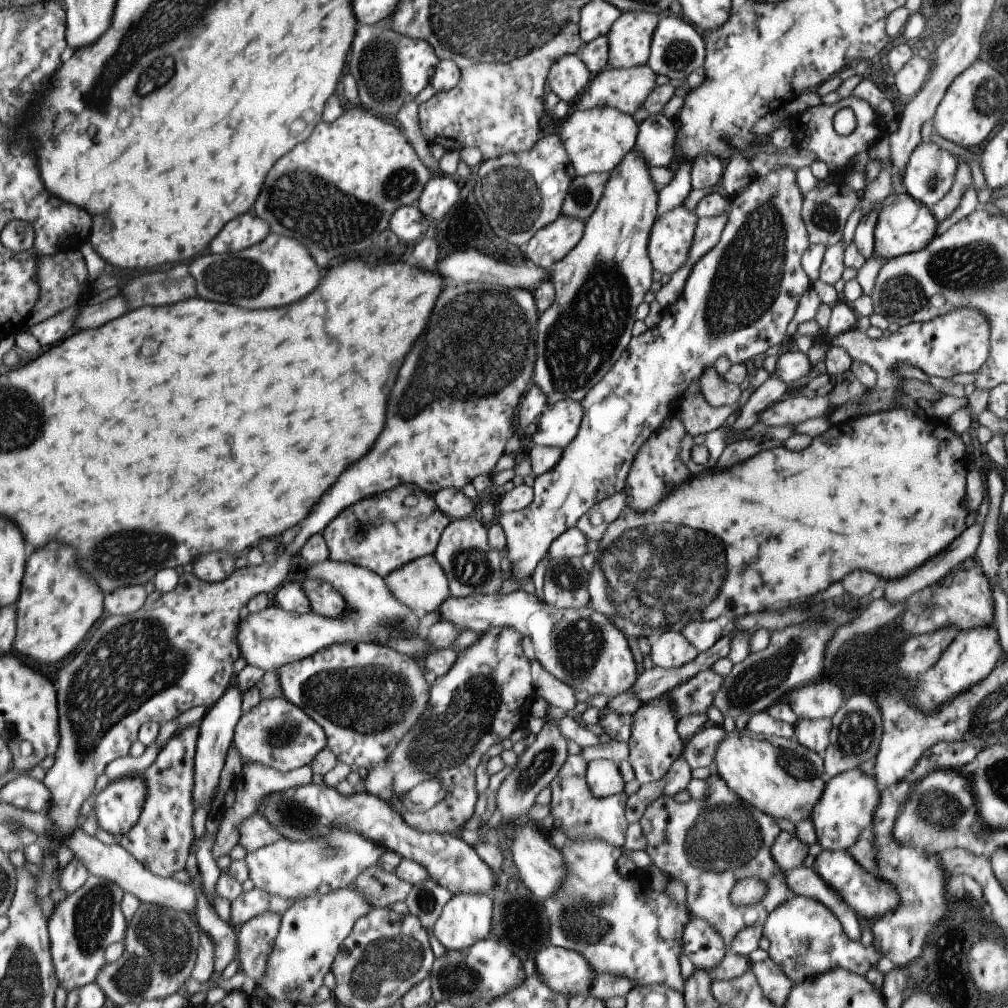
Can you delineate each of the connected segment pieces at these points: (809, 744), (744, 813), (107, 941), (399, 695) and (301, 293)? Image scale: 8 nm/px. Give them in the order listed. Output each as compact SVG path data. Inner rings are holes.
M799 719L795 723L794 739L808 750L815 754L824 756L829 746L830 730L832 720L820 719Z
M714 764L710 768L711 776L706 781L710 788L709 798L676 803L672 797L661 793L660 797L646 808L639 824L647 843L644 851L648 853L653 864L669 879L684 882L687 906L692 917L704 920L710 929L718 932L728 952L739 931L756 924L764 924L770 913L795 894L787 886L785 875L771 856L771 847L781 832L776 820L740 799L722 778L718 777ZM749 877L758 878L765 883L765 896L755 904L735 906L730 899L731 891L740 880Z
M88 875L86 883L78 891L70 893L63 902L56 904L47 927L50 955L58 986L67 993L94 983L106 964L106 946L124 942L128 922L121 912L123 894L118 884Z
M377 643L333 645L309 658L282 666L278 672L282 696L322 726L327 748L332 750L337 762L367 771L385 764L405 734L416 726L418 716L427 708L431 690L422 662Z
M270 234L260 244L238 254L204 254L190 264L190 272L198 282L200 298L228 302L248 310L294 304L306 298L320 284L320 268L308 250L296 240L278 234Z

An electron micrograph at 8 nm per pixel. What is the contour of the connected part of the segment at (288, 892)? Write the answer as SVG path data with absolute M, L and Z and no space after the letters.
M334 827L328 835L304 842L283 837L275 844L247 853L244 860L256 890L284 899L300 900L348 887L364 870L375 866L386 851L358 832Z

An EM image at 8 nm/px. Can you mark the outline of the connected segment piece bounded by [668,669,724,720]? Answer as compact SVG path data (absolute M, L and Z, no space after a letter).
M709 669L670 690L668 696L673 702L675 716L680 720L692 714L706 715L723 681L724 677Z

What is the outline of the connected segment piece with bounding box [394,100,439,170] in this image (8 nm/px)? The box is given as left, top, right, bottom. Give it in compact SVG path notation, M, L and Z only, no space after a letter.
M414 100L402 106L394 118L396 118L396 124L400 126L406 138L409 139L426 168L429 170L436 170L436 168L439 167L438 160L432 156L432 148L428 146L424 134L420 132L420 126L418 126L418 113L419 105Z

